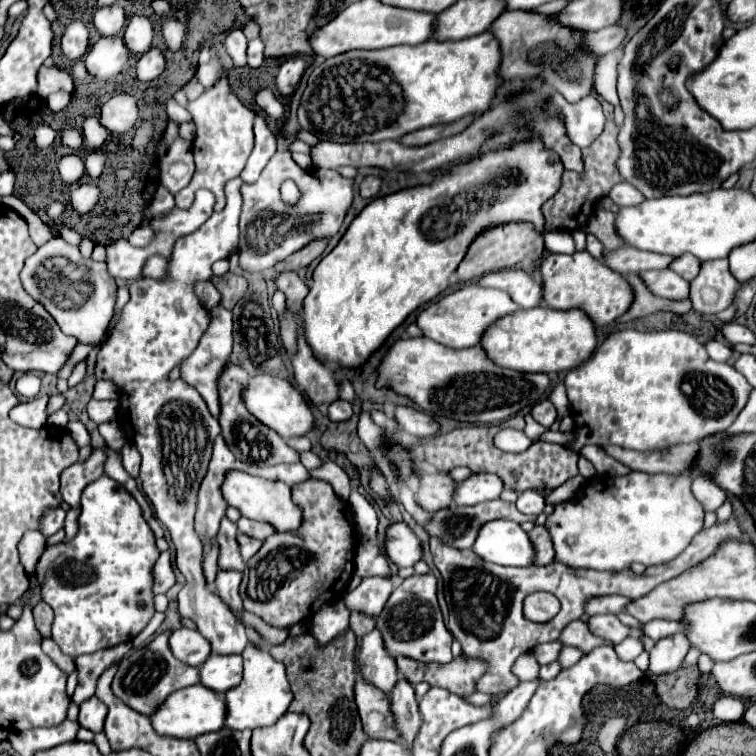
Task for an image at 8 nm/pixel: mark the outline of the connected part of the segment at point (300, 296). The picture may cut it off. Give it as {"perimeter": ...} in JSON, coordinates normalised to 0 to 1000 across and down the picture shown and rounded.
{"perimeter":[[[378,357],[378,360],[370,360],[362,370],[362,376],[378,389],[378,399],[386,399],[386,405],[392,405],[397,410],[399,405],[399,397],[405,394],[407,389],[407,378],[394,368],[394,362]]]}

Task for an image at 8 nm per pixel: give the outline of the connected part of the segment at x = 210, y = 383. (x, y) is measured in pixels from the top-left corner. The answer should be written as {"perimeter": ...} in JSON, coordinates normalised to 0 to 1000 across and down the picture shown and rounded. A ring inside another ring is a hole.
{"perimeter":[[[286,402],[280,410],[280,423],[278,423],[278,431],[275,437],[267,442],[259,463],[243,474],[243,479],[238,479],[238,500],[251,508],[254,513],[262,516],[265,524],[270,524],[272,534],[275,534],[275,542],[280,545],[283,553],[288,553],[291,548],[291,534],[288,534],[288,516],[286,516],[286,500],[291,497],[294,487],[299,484],[302,474],[304,474],[304,466],[307,466],[307,413],[299,410],[296,405]]]}

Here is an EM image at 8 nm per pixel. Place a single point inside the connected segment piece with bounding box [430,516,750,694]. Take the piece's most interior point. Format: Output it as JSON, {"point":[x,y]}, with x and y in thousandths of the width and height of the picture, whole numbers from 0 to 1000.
{"point":[642,794]}

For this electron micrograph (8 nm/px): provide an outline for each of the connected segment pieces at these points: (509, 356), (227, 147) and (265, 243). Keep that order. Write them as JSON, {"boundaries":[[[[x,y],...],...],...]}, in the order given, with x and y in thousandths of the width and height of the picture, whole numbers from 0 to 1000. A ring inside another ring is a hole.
{"boundaries":[[[[712,405],[704,410],[688,410],[677,418],[667,418],[640,439],[638,460],[646,471],[677,489],[688,492],[746,492],[775,479],[788,463],[788,434],[786,426],[767,407],[757,410],[730,410]]],[[[291,106],[286,116],[272,119],[259,135],[249,138],[251,151],[257,153],[257,164],[262,169],[259,185],[257,185],[257,217],[259,228],[257,235],[246,249],[241,249],[233,262],[233,275],[249,278],[257,267],[257,254],[265,249],[278,251],[286,259],[283,280],[291,280],[299,270],[296,246],[302,238],[317,233],[317,228],[325,220],[325,212],[336,196],[336,148],[331,148],[302,116],[299,106]]],[[[365,201],[354,220],[347,225],[344,238],[336,243],[320,243],[320,286],[317,286],[317,352],[328,360],[349,360],[378,344],[415,315],[434,315],[444,310],[466,270],[466,238],[452,235],[442,225],[410,222],[399,225],[384,206],[384,201]],[[384,235],[399,251],[397,270],[381,275],[370,267],[368,249]]]]}

